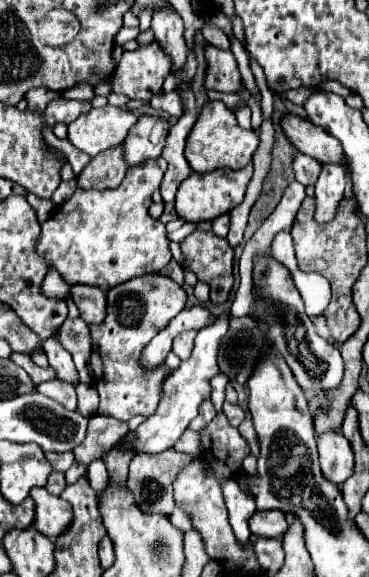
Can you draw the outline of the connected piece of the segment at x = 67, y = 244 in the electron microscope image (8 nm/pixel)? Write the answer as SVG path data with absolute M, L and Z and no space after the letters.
M155 158L153 162L145 162L143 166L129 168L117 190L75 190L71 200L59 206L51 214L51 218L41 224L41 240L37 252L47 260L47 264L53 262L67 284L91 284L109 290L121 282L127 282L129 278L157 274L171 262L171 250L165 236L165 226L161 224L161 220L153 220L149 216L149 206L151 194L159 188L165 168L167 162L163 158Z

